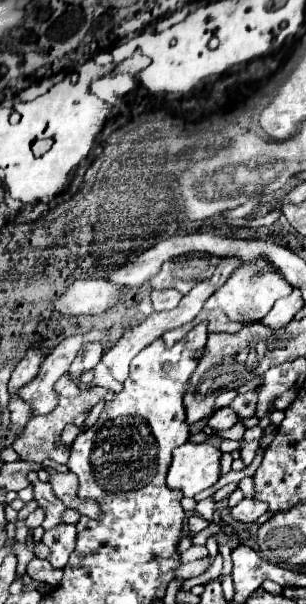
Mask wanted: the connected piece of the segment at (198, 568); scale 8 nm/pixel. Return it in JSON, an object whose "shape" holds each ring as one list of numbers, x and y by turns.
{"shape":[[206,557,206,559,200,559,200,561,192,561,192,563,186,563,186,565,182,565,180,569,176,569,176,577,178,577,178,579,198,577,198,575,202,575,208,567,210,567,208,557]]}

